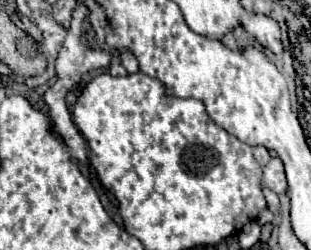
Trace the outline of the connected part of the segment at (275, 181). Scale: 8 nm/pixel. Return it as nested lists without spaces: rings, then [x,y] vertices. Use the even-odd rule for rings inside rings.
[[[272,157],[268,161],[268,165],[264,167],[264,175],[262,175],[262,183],[266,187],[270,187],[274,193],[286,193],[288,183],[286,183],[286,175],[284,175],[284,165],[278,157]]]

